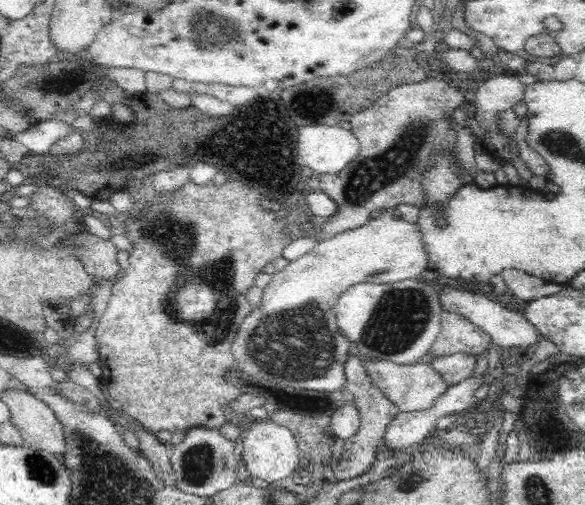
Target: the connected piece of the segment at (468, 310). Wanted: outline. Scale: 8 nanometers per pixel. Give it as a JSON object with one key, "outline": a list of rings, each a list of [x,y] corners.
{"outline":[[[460,286],[445,287],[441,290],[439,289],[439,292],[439,299],[441,299],[444,311],[453,311],[463,315],[475,326],[479,326],[492,339],[492,343],[499,348],[510,350],[513,346],[517,346],[517,348],[529,349],[542,339],[541,333],[537,331],[537,326],[529,322],[527,317],[509,311],[492,294],[476,292]]]}

